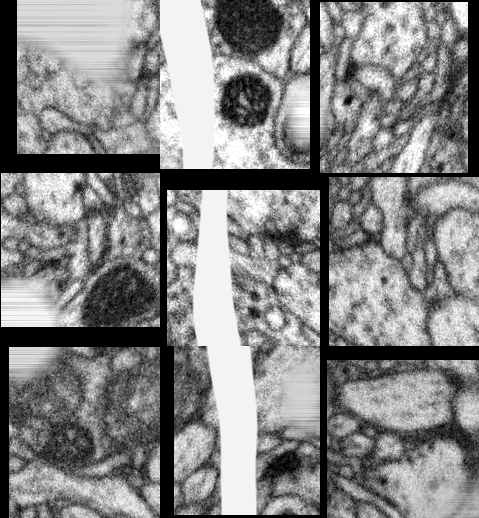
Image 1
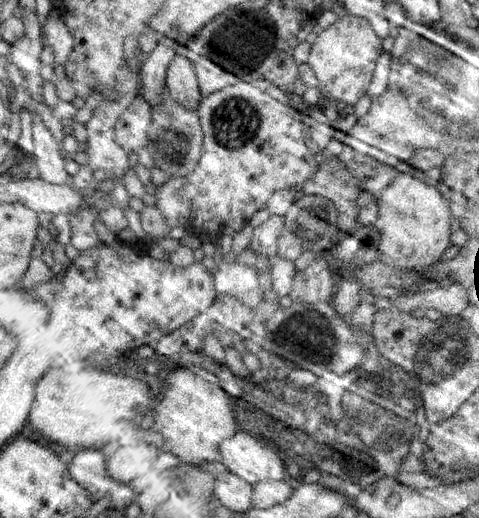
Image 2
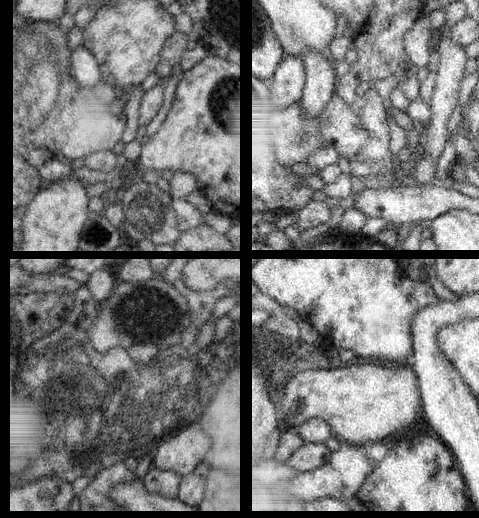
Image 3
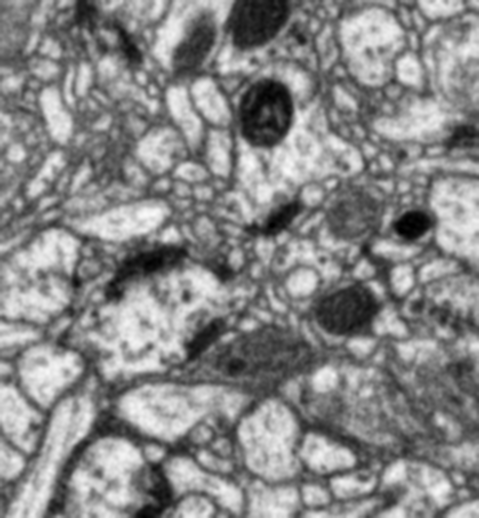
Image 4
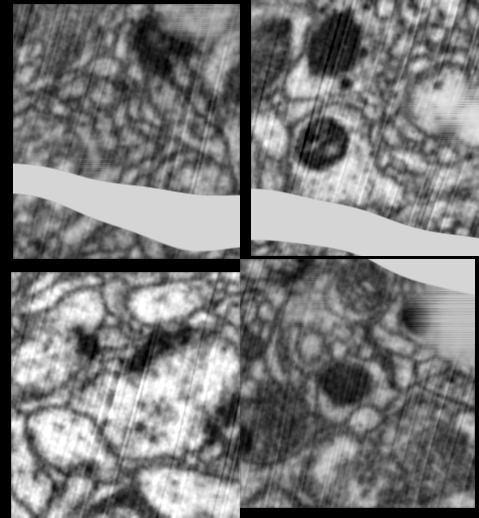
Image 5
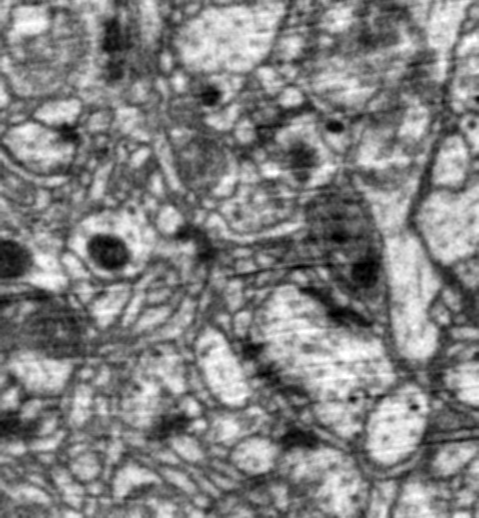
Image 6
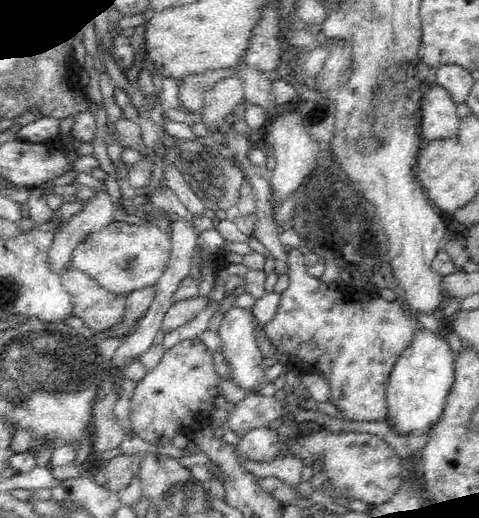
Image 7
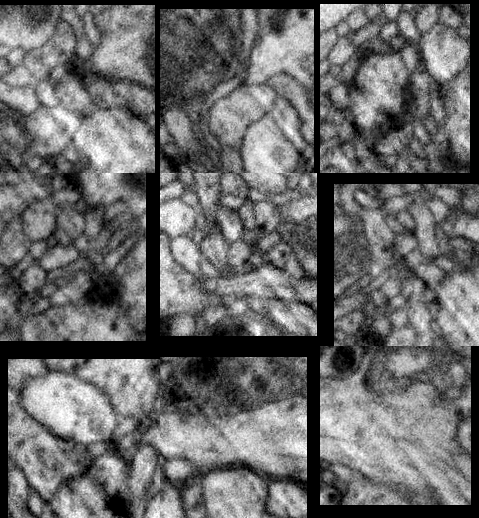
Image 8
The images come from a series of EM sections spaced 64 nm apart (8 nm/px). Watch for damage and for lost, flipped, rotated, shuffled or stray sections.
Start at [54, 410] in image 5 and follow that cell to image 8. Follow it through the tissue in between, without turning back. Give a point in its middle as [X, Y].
[74, 410]

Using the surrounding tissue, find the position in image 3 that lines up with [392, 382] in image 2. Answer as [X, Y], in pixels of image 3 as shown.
[47, 361]

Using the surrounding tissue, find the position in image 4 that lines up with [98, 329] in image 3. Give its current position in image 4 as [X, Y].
[405, 319]

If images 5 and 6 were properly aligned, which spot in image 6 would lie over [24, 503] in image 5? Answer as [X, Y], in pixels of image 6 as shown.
[462, 463]

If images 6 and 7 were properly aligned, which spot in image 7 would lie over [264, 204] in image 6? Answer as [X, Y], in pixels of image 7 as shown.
[261, 205]

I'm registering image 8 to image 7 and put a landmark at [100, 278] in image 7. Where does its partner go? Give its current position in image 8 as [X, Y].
[260, 120]

